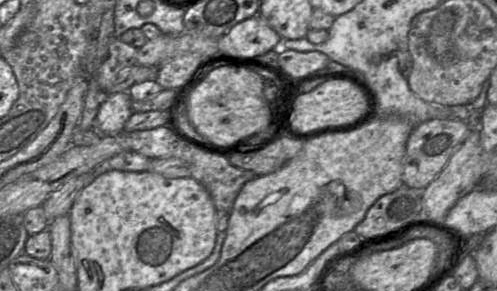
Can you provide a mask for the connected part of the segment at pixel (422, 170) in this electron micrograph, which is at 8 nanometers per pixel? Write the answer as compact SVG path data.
M431 119L414 126L406 143L403 185L423 190L446 166L451 155L468 136L469 131L468 123L458 119Z

